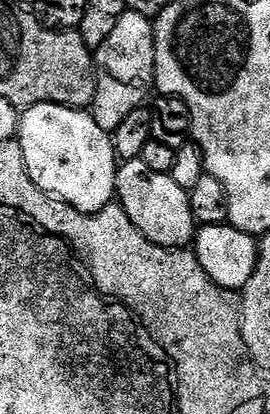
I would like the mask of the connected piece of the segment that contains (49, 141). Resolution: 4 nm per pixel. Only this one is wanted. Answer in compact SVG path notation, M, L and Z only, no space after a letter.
M39 103L20 114L16 140L21 142L27 175L31 175L35 187L44 193L56 197L58 201L66 201L81 213L97 213L103 207L114 204L119 168L117 152L111 134L95 123L92 112L55 103Z

